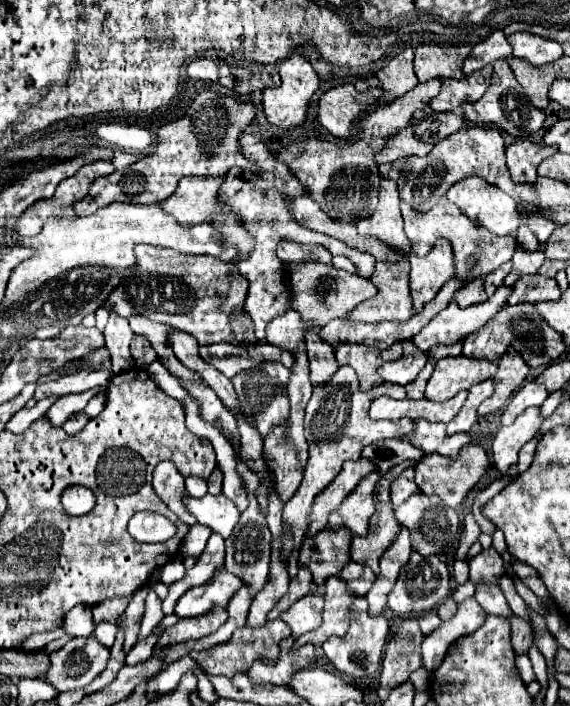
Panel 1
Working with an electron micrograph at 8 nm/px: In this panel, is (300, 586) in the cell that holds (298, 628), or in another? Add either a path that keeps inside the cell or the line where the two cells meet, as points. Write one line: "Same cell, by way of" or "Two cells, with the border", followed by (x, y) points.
Two cells, with the border (280, 617), (292, 607), (292, 604), (301, 600), (301, 597), (309, 596), (313, 593), (311, 587), (313, 583)

